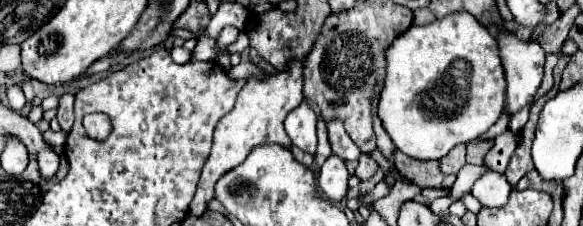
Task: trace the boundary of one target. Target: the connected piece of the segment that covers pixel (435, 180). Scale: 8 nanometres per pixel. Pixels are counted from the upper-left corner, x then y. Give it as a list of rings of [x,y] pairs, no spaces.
[[[400,151],[394,155],[394,165],[402,177],[416,183],[418,187],[452,187],[456,181],[454,175],[440,175],[438,163],[408,159]]]

